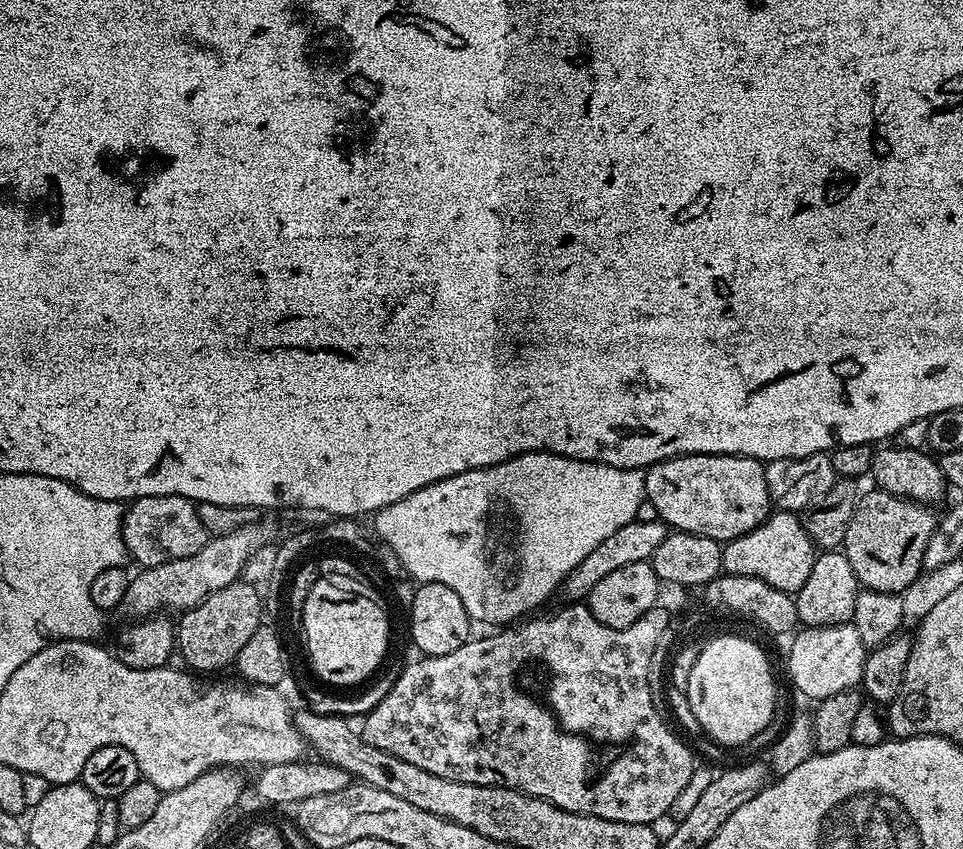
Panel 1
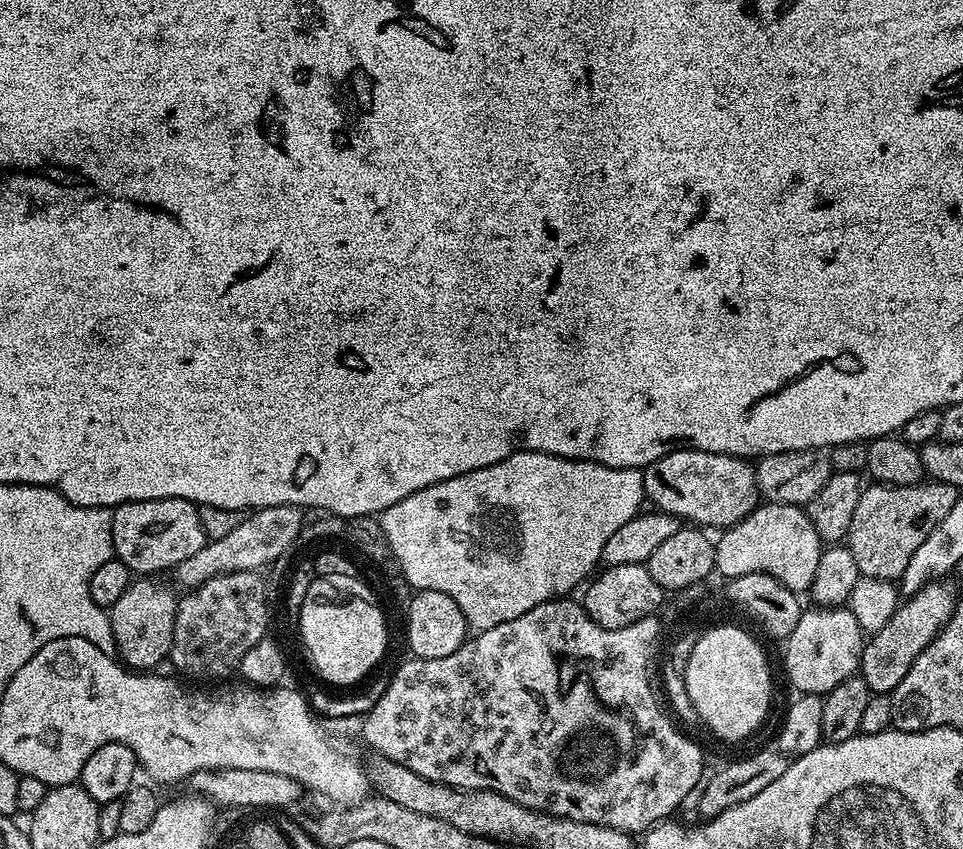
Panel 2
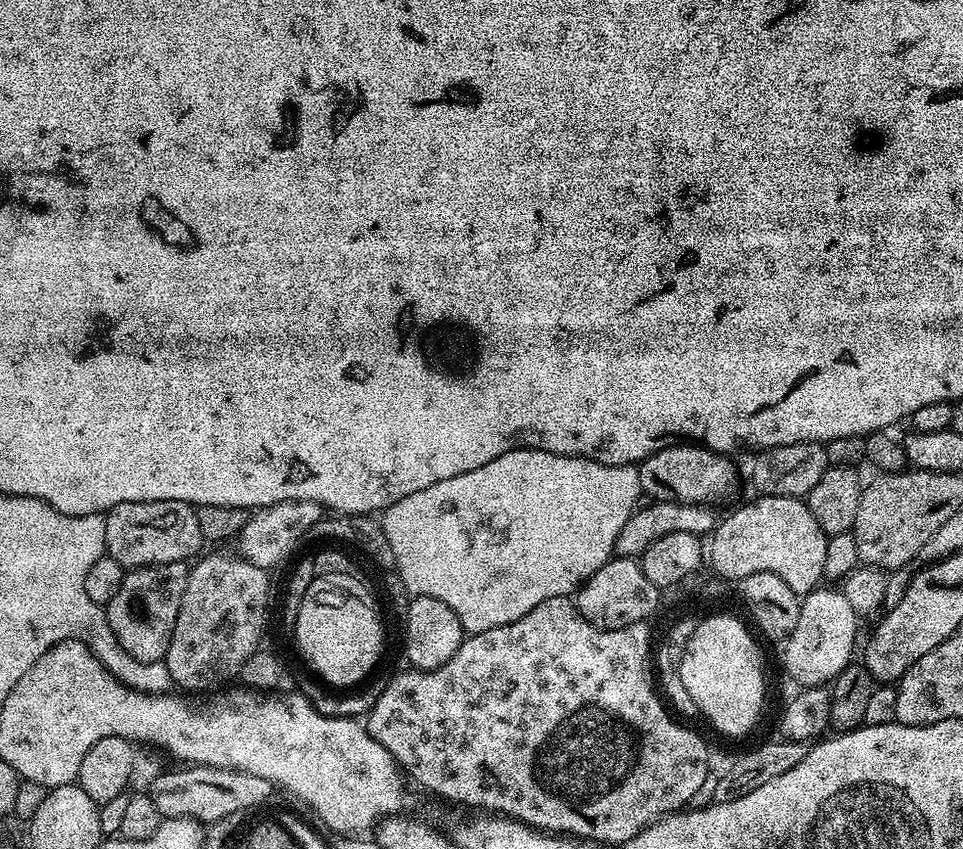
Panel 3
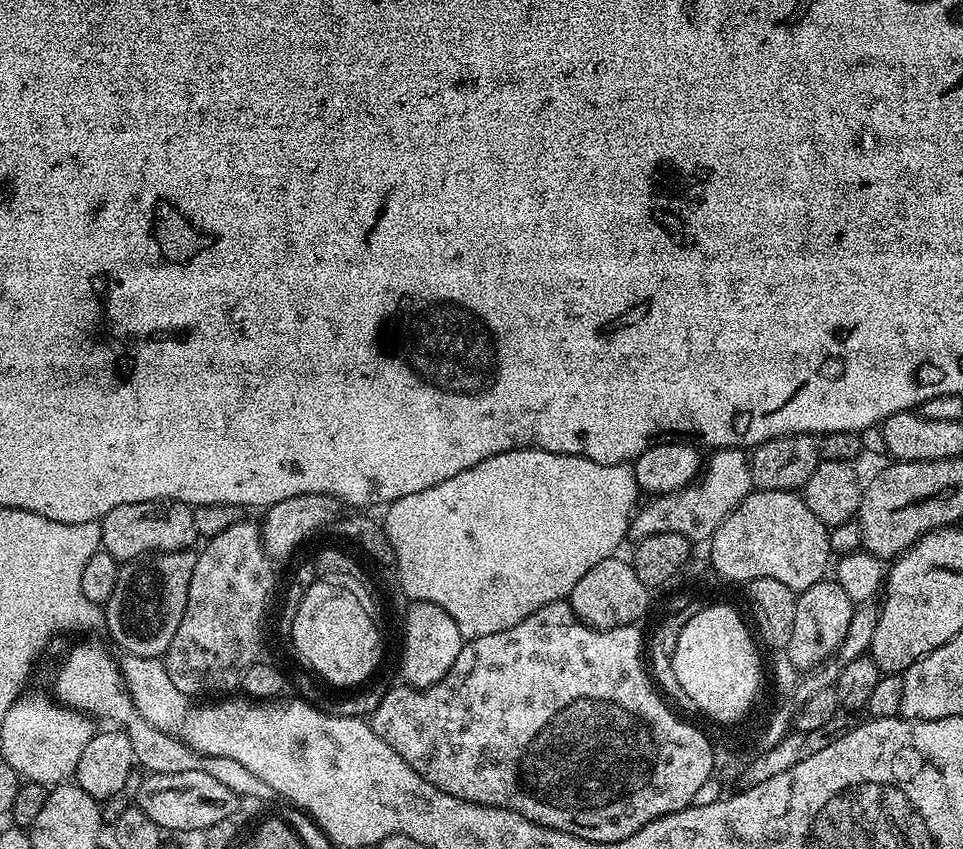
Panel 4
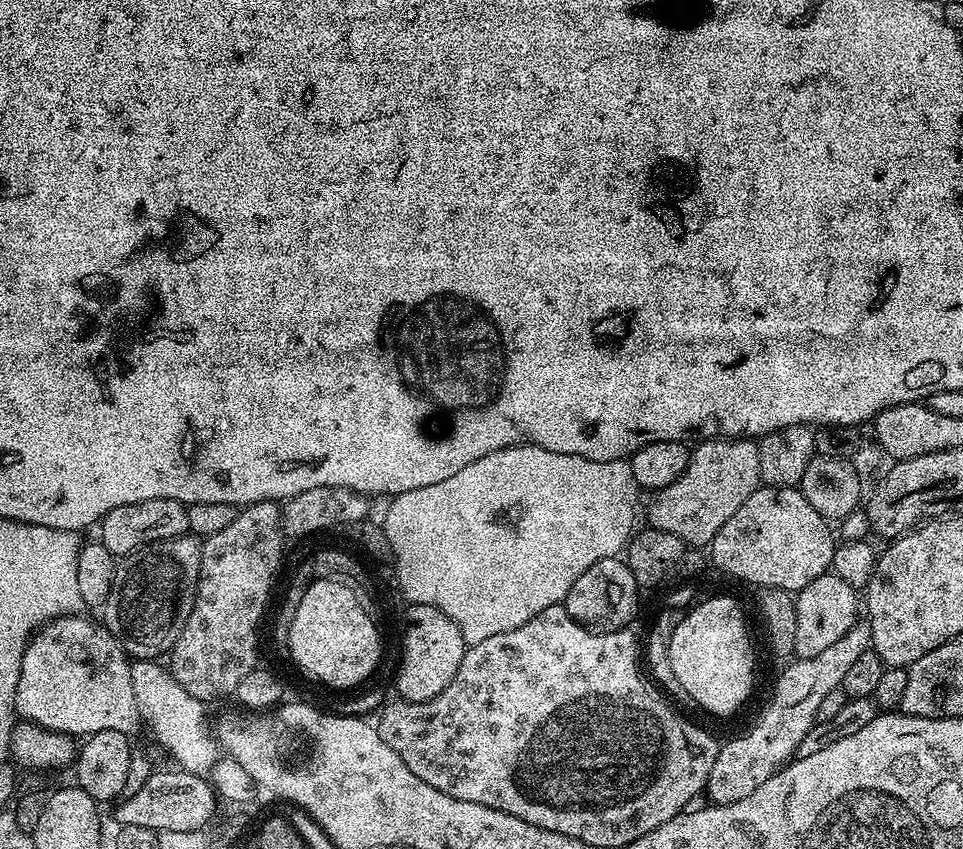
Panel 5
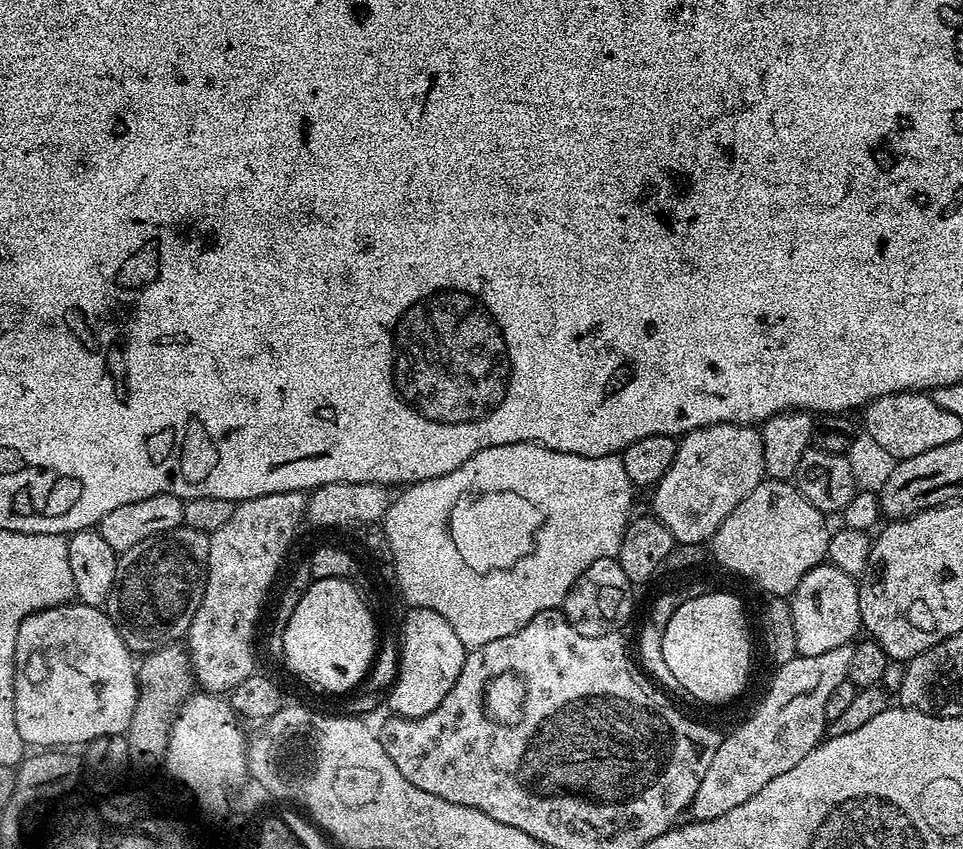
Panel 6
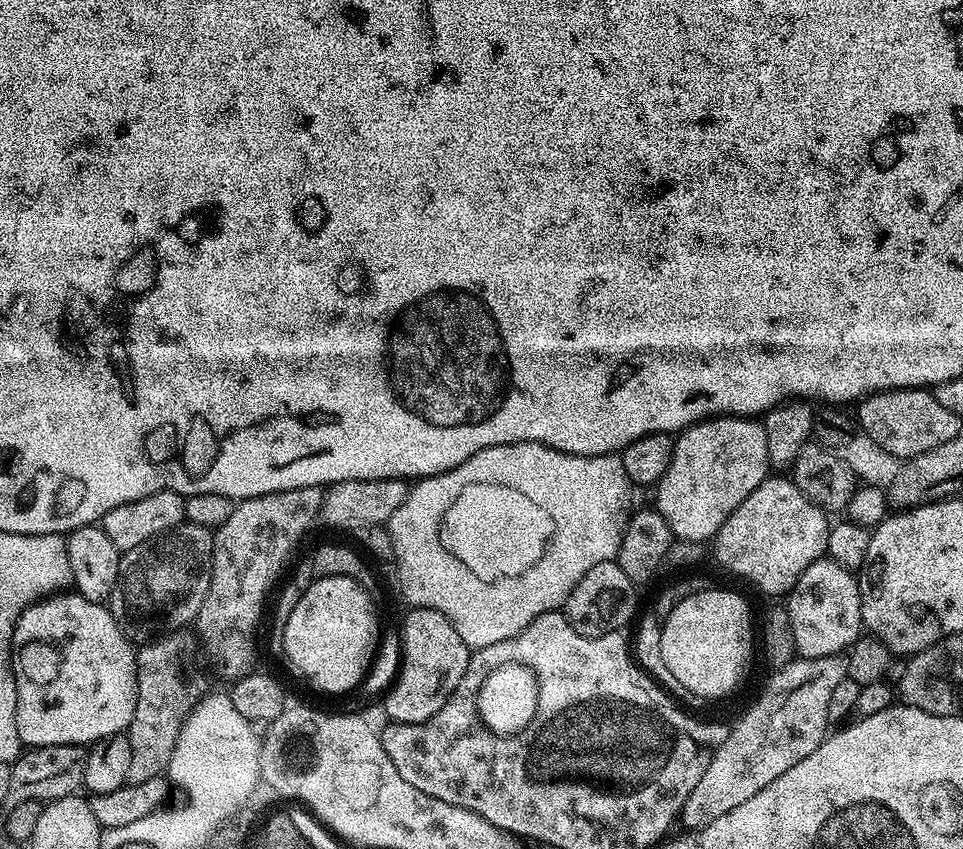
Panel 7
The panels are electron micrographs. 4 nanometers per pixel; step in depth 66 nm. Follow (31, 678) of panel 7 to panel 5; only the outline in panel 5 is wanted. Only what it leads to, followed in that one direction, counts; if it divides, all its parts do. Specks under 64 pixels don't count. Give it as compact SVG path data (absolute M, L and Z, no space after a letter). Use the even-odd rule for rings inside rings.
M88 614L59 616L40 625L22 654L16 716L21 721L73 738L87 738L98 730L135 733L142 721L134 698L128 653L99 619L91 620Z

